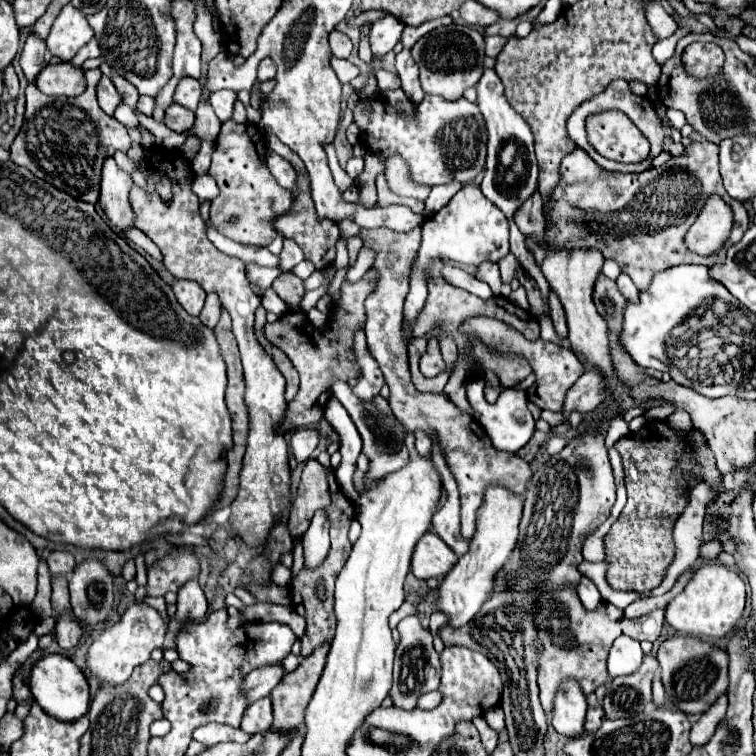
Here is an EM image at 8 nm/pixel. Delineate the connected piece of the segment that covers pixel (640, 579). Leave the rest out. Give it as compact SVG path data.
M666 420L646 422L638 434L620 438L616 442L616 450L622 458L626 474L628 502L622 508L618 522L614 522L610 532L604 536L608 562L606 580L614 590L648 592L664 580L666 568L674 560L676 548L672 530L674 522L688 504L688 492L690 486L694 486L694 466L702 466L702 480L714 488L720 488L720 472L708 444L702 444L696 450L690 444L688 434L680 434L670 428Z

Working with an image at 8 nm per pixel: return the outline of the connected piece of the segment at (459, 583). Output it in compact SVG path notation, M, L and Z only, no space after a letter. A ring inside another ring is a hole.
M488 486L484 492L482 506L476 514L476 532L472 536L470 548L464 556L458 558L458 564L448 572L444 582L438 586L438 598L436 606L438 610L446 612L450 616L450 626L458 628L468 624L482 604L488 600L488 596L494 590L494 576L504 566L508 554L514 550L514 544L518 540L518 524L522 518L522 504L524 498L510 492L502 486Z

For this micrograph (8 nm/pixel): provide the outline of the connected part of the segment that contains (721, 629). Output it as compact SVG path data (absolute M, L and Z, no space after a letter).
M704 562L698 570L694 570L692 578L684 586L684 590L672 598L666 606L666 622L686 636L696 638L712 638L718 640L726 636L742 616L744 610L744 580L730 568L718 562Z

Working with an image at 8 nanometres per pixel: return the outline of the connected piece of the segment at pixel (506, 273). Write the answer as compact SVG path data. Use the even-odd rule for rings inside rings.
M508 254L506 258L502 258L498 262L498 266L500 266L500 278L502 278L502 282L504 284L510 284L512 278L514 278L514 270L518 266L518 260L514 258L514 254Z

